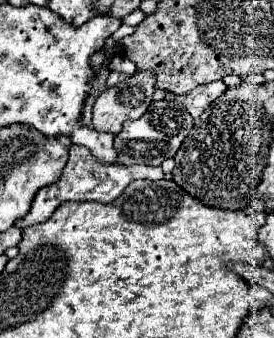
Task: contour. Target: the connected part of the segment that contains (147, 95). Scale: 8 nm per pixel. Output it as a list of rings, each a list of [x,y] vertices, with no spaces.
[[[136,71],[126,81],[100,93],[92,107],[92,125],[96,131],[108,131],[116,135],[122,131],[122,123],[144,115],[152,103],[156,77],[150,71]]]

